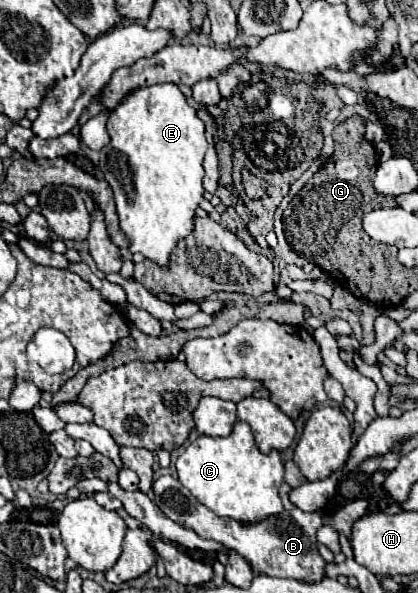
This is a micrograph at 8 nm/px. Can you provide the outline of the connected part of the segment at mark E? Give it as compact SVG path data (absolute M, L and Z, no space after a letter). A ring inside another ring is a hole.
M157 84L133 90L127 100L109 116L107 132L111 142L101 148L99 168L115 192L119 224L131 240L129 250L141 252L145 258L165 268L175 242L191 234L191 220L199 202L203 200L203 158L207 152L205 124L177 84Z

